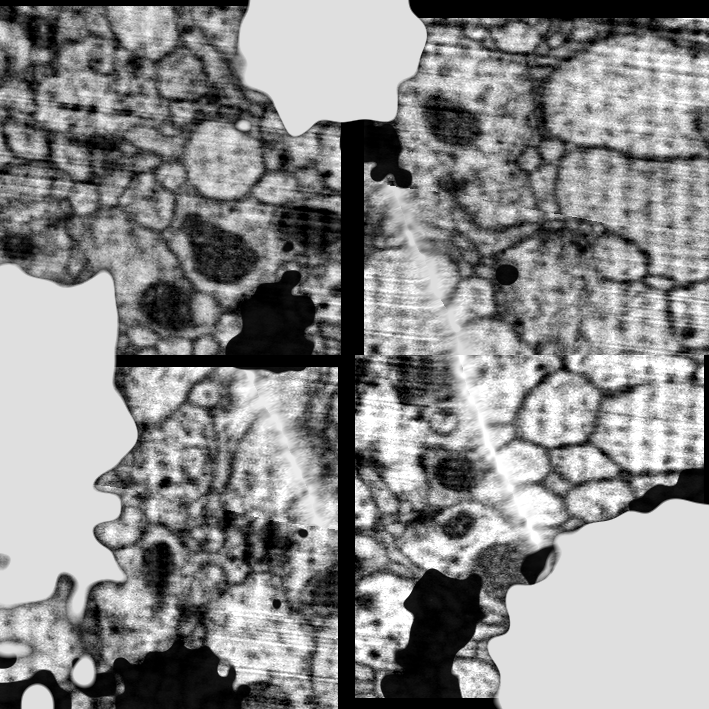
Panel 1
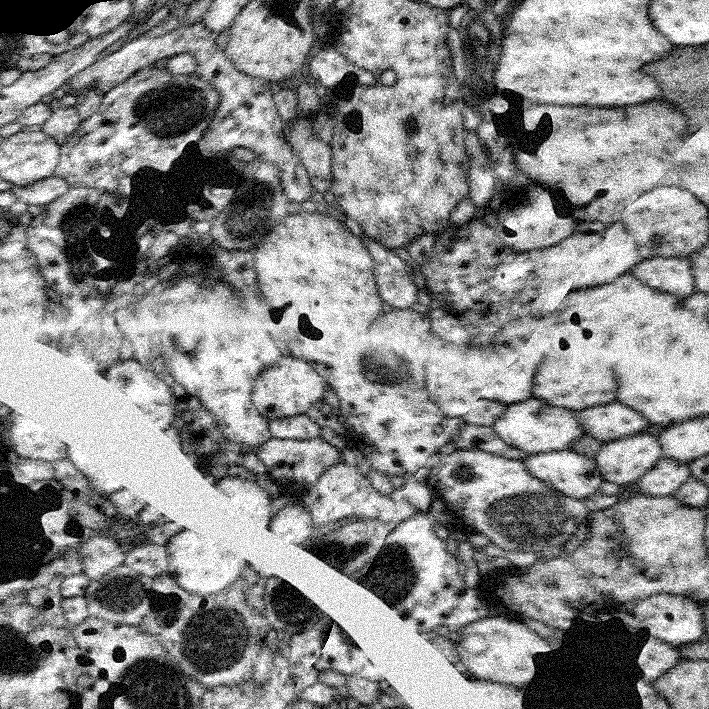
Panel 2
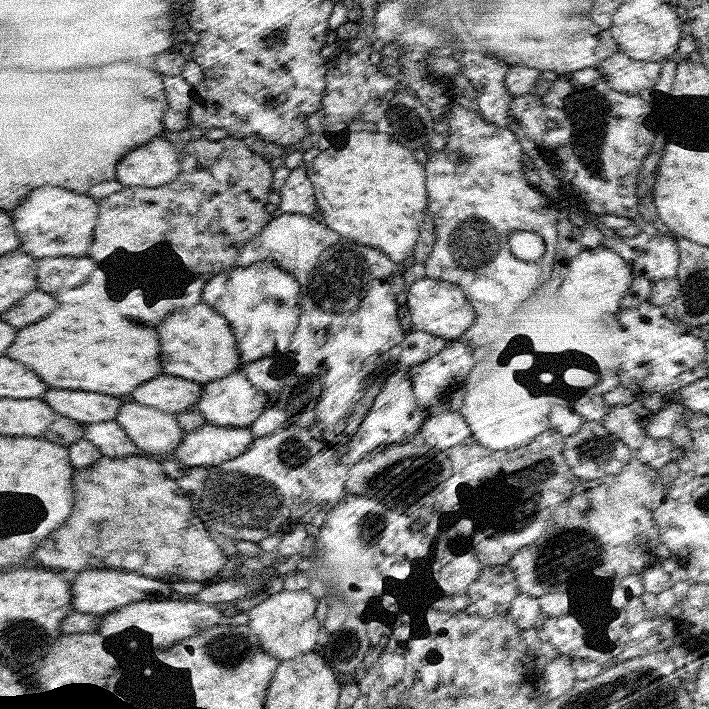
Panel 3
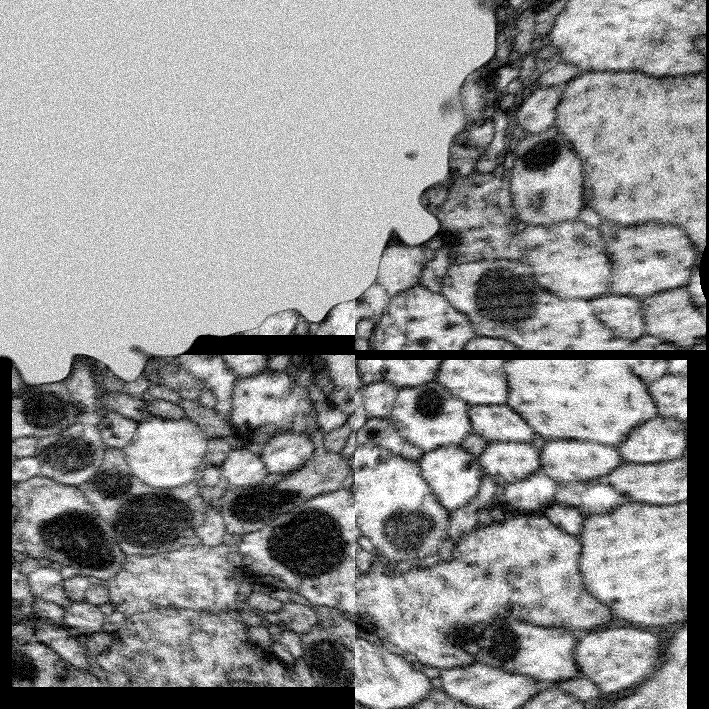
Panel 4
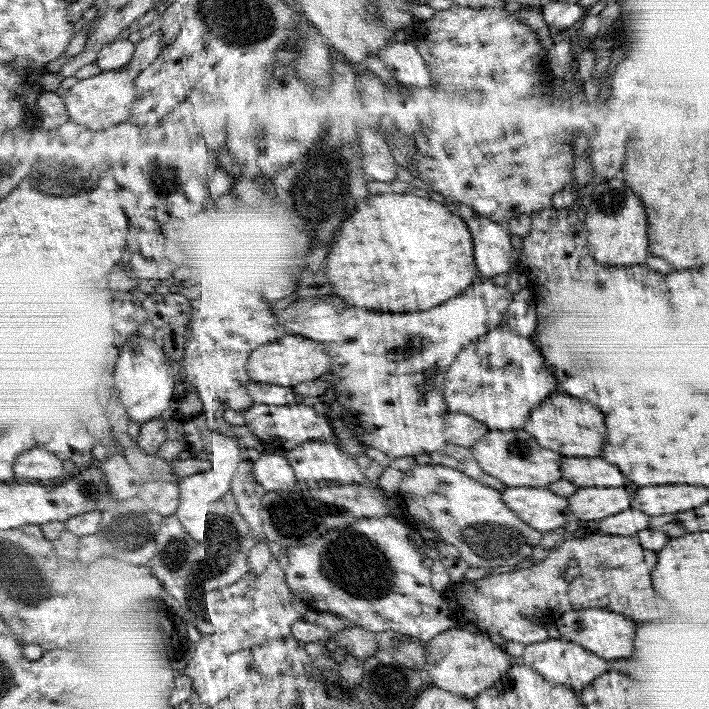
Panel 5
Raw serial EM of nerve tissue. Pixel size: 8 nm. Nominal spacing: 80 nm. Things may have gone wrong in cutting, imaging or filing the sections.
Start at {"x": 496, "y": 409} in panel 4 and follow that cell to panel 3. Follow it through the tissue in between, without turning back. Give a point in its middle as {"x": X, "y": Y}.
{"x": 168, "y": 395}

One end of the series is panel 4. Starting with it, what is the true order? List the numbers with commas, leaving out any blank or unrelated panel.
4, 5, 2, 3, 1

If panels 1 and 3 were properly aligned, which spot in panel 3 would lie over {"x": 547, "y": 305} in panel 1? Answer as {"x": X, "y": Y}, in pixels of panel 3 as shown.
{"x": 233, "y": 206}

